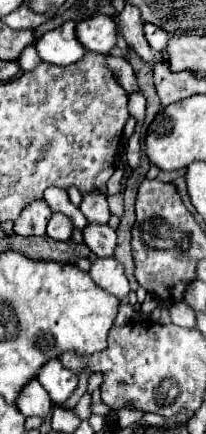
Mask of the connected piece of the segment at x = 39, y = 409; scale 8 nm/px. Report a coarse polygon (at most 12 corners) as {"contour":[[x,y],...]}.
{"contour":[[33,380],[17,402],[25,418],[45,418],[51,398]]}

